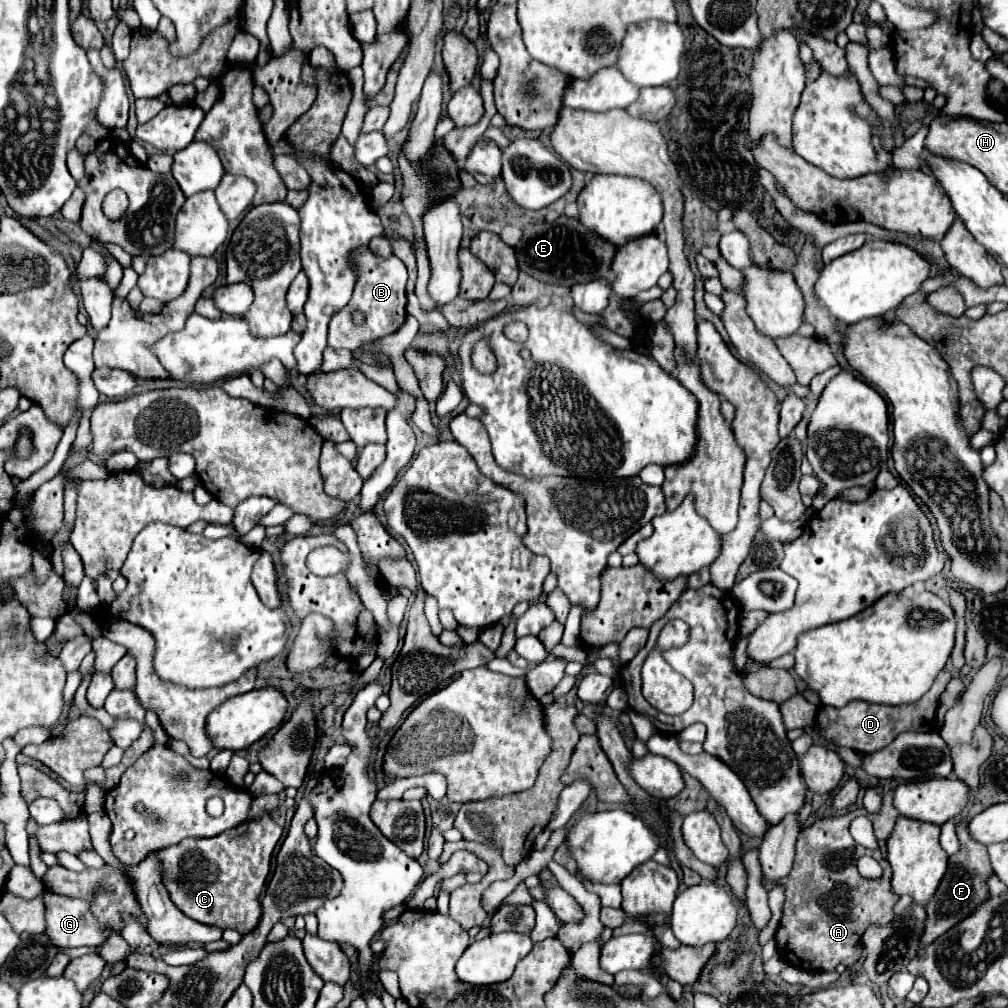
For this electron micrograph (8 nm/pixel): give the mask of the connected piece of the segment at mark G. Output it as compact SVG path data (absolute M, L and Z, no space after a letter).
M49 890L43 892L45 902L45 934L51 936L57 948L77 948L77 946L99 946L107 940L93 918L89 904L85 900L63 898Z

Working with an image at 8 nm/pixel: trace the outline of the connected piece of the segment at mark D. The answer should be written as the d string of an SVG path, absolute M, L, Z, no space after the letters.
M945 668L937 678L931 690L917 702L917 704L905 704L905 706L883 706L883 704L867 704L861 700L853 700L843 708L831 708L823 706L817 714L817 722L821 728L821 736L829 744L851 748L859 754L871 754L887 744L891 744L901 732L931 732L935 728L935 712L939 704L939 696L947 688L951 680L951 670Z

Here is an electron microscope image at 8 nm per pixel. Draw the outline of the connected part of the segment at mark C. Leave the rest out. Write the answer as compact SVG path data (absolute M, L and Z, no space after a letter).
M265 816L261 820L247 820L227 832L221 832L213 838L187 838L171 848L163 848L159 858L163 860L163 884L167 886L173 904L187 914L189 918L217 926L221 930L233 928L239 934L251 932L259 924L261 916L261 902L259 896L265 888L265 880L271 868L271 854L281 838L283 830L273 822L273 818Z

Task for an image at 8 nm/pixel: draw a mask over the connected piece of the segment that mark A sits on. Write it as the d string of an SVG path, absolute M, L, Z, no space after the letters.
M893 790L883 794L879 814L869 814L865 808L857 808L843 816L819 818L813 826L801 830L791 874L775 884L761 880L765 890L775 886L785 888L783 916L775 932L775 942L779 956L801 970L833 972L837 964L853 966L861 956L857 946L861 944L867 926L871 922L887 924L893 920L893 906L899 898L891 892L891 868L883 868L883 876L875 880L861 878L855 868L857 860L865 854L857 852L857 844L849 834L849 824L861 814L873 820L876 838L887 840L899 816L893 806Z

